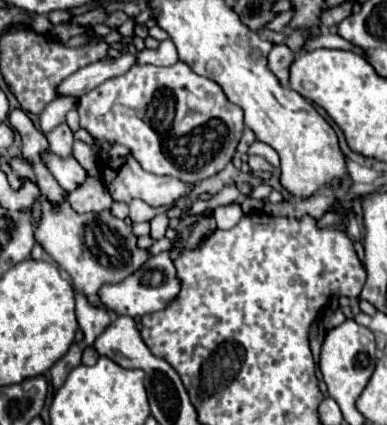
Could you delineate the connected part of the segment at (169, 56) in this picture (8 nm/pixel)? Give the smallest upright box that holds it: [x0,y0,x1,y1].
[137,40,179,66]

